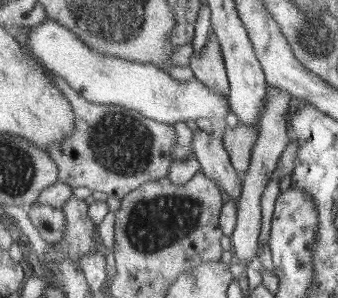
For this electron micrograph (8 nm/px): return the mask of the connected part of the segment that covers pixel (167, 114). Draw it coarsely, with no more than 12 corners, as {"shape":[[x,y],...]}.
{"shape":[[56,20],[30,49],[88,101],[172,126],[224,119],[198,79],[102,53]]}

